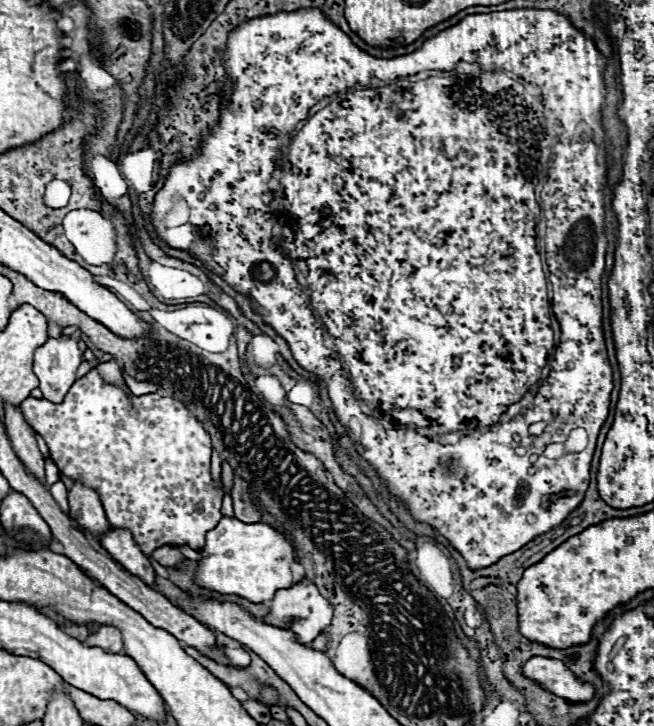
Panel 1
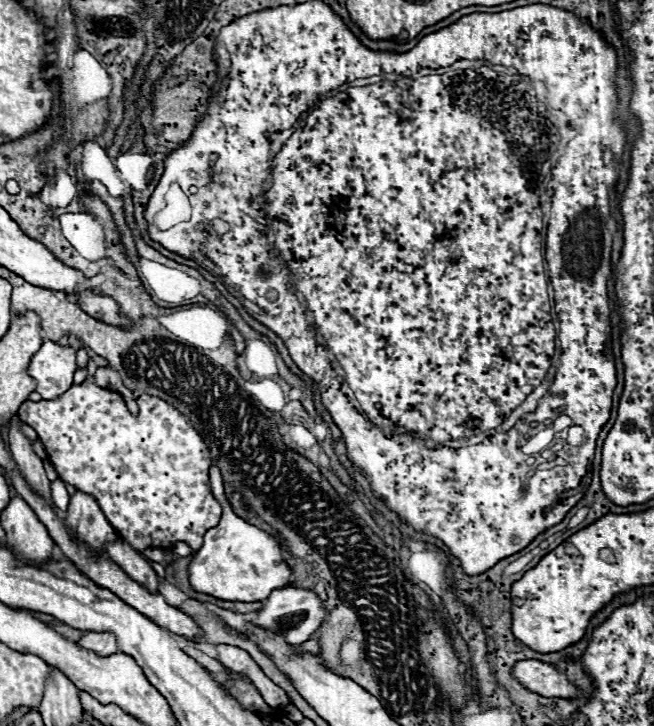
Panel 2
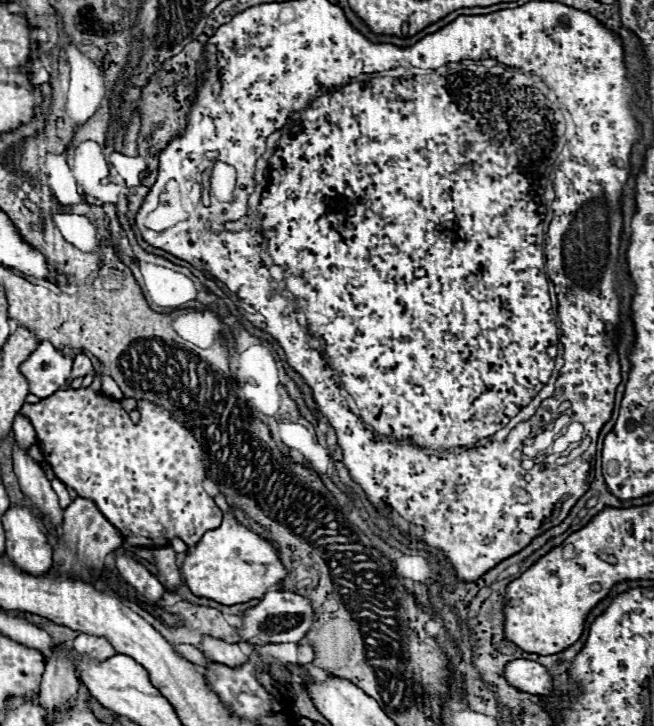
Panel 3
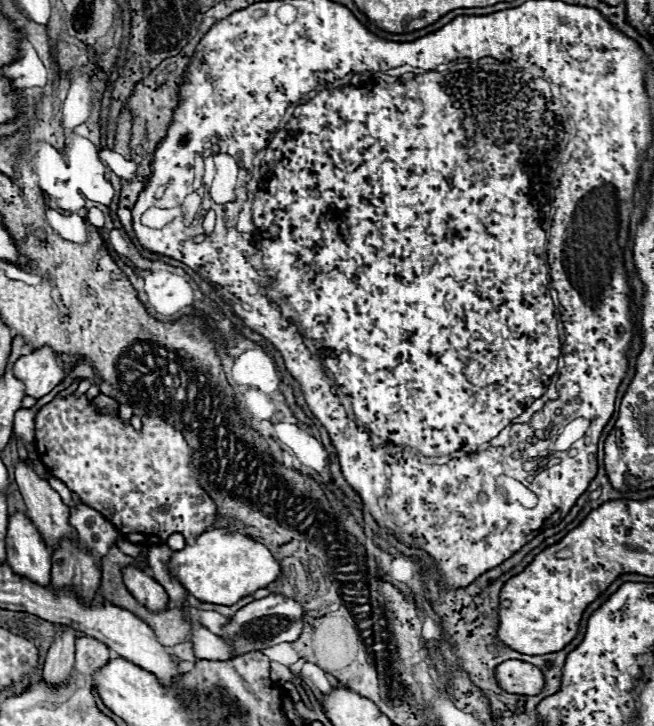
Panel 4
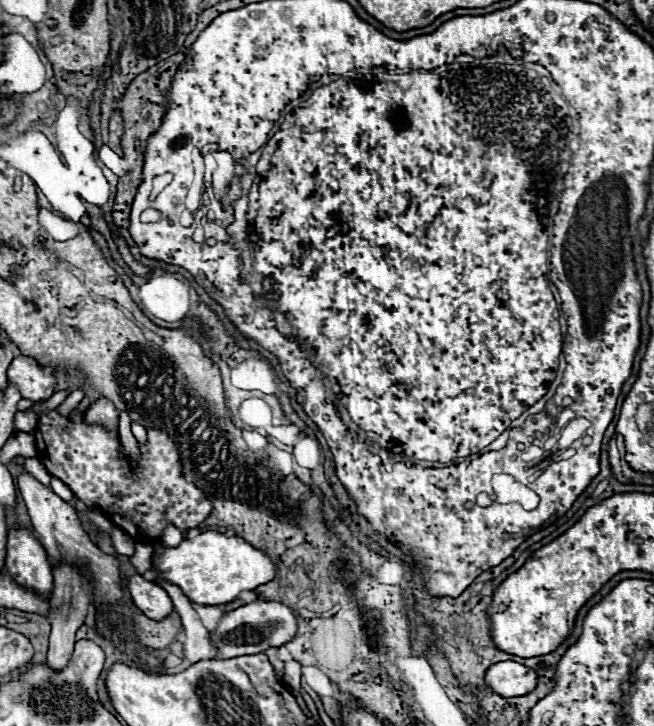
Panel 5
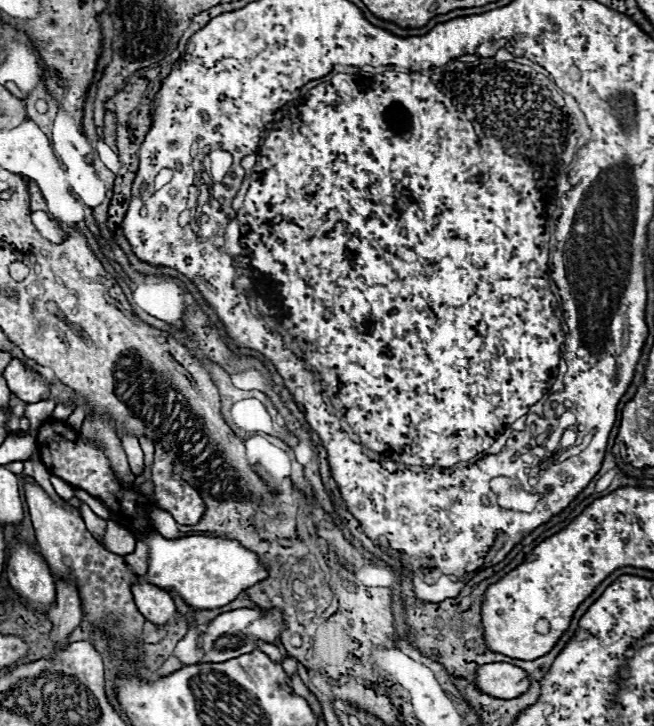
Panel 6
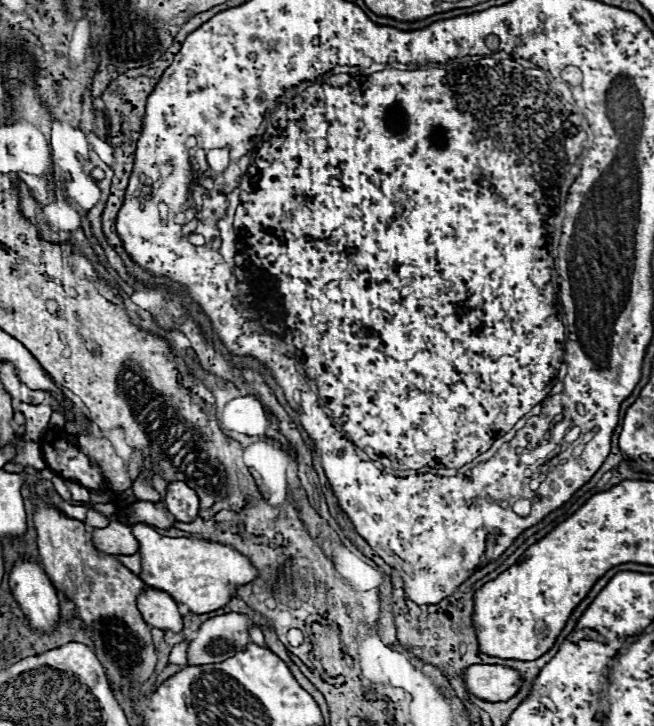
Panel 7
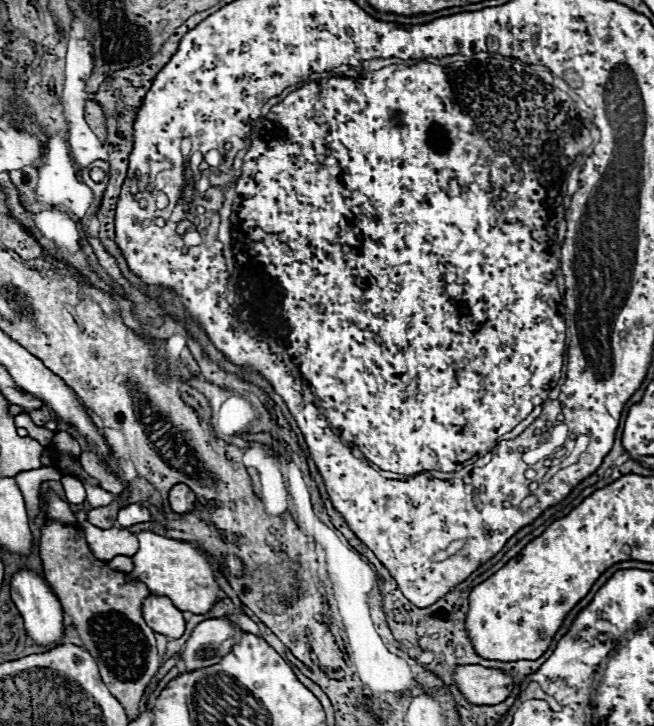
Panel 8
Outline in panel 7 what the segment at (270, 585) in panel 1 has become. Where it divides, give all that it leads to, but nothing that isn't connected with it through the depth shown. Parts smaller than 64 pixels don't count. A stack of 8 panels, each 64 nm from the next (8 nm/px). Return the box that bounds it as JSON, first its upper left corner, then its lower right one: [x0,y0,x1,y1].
[132,524,258,614]

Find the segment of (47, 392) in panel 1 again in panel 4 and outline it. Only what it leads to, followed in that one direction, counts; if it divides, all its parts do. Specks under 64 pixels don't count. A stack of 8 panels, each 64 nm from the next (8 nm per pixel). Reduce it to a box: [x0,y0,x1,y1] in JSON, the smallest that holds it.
[12,348,64,398]

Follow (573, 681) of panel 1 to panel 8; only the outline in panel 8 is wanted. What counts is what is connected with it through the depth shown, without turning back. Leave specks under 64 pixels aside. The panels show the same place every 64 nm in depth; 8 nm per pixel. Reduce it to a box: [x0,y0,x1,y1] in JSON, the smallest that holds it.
[452,664,514,706]

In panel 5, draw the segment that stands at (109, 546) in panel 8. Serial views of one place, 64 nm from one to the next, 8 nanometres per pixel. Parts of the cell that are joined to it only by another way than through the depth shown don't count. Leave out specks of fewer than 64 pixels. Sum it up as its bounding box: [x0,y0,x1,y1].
[110,526,134,556]

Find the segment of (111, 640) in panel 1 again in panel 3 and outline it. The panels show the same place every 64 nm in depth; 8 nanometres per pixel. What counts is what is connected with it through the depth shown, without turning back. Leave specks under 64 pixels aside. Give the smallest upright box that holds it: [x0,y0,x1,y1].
[74,634,116,662]

